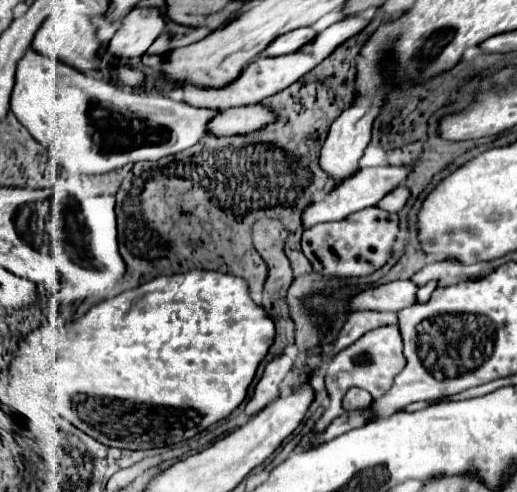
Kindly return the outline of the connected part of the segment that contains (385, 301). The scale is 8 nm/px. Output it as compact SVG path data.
M409 280L365 288L349 300L349 312L361 312L361 310L399 312L415 304L415 294L417 294L417 288Z

